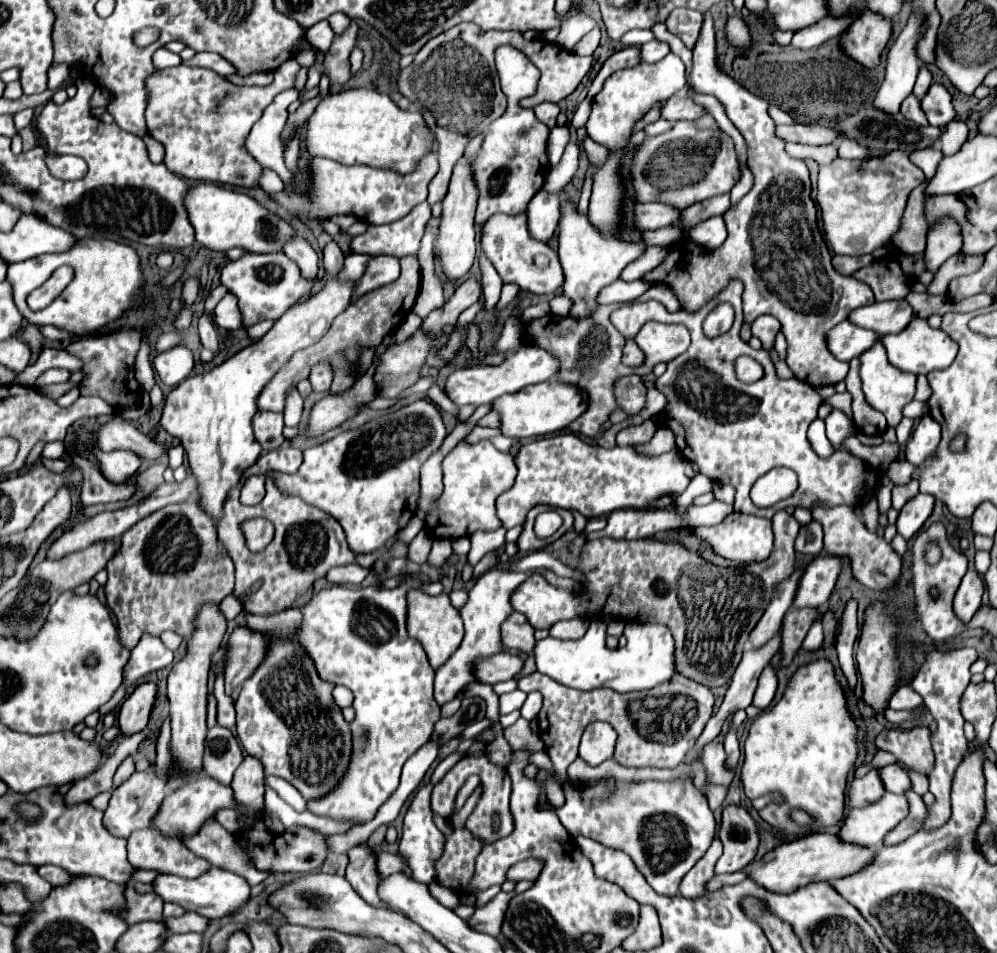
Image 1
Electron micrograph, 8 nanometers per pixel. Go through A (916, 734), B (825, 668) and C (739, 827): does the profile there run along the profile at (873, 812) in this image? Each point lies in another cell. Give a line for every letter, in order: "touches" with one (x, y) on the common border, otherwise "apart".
A: apart
B: touches (845, 815)
C: apart

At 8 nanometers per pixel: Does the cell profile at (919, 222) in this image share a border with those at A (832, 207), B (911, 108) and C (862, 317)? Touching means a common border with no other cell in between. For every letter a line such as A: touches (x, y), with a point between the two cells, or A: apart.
A: touches (903, 213)
B: apart
C: apart

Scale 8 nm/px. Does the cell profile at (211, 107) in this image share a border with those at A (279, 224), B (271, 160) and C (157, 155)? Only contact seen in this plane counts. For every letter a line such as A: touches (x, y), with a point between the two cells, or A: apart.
A: touches (215, 183)
B: touches (256, 122)
C: touches (160, 143)

